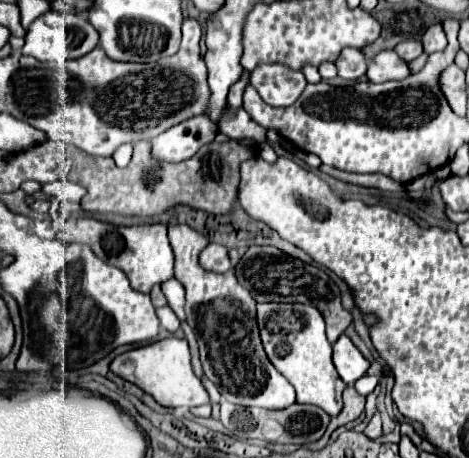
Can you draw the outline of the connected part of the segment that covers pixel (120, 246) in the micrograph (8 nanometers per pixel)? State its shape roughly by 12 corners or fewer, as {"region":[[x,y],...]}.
{"region":[[95,218],[55,226],[89,244],[137,292],[171,280],[175,256],[163,224],[117,228]]}

